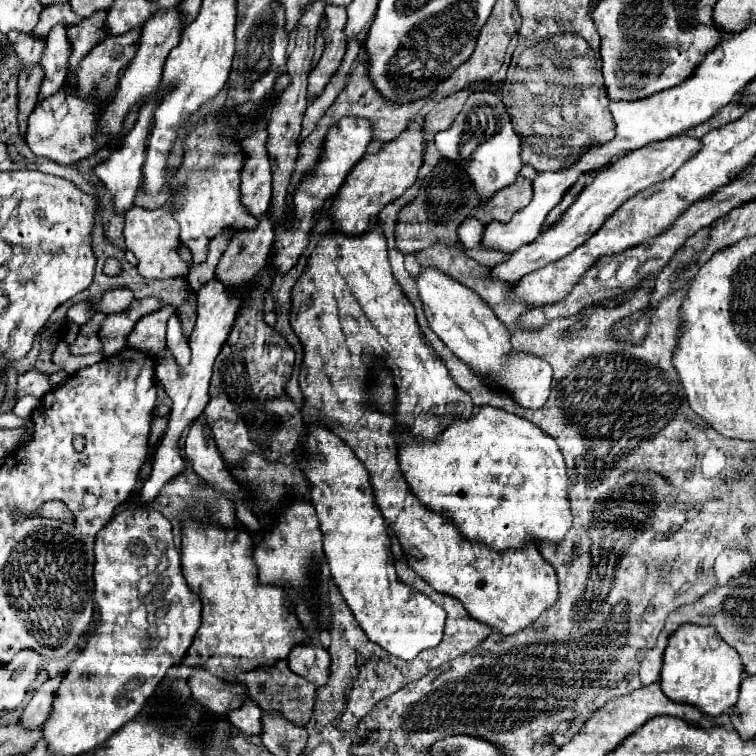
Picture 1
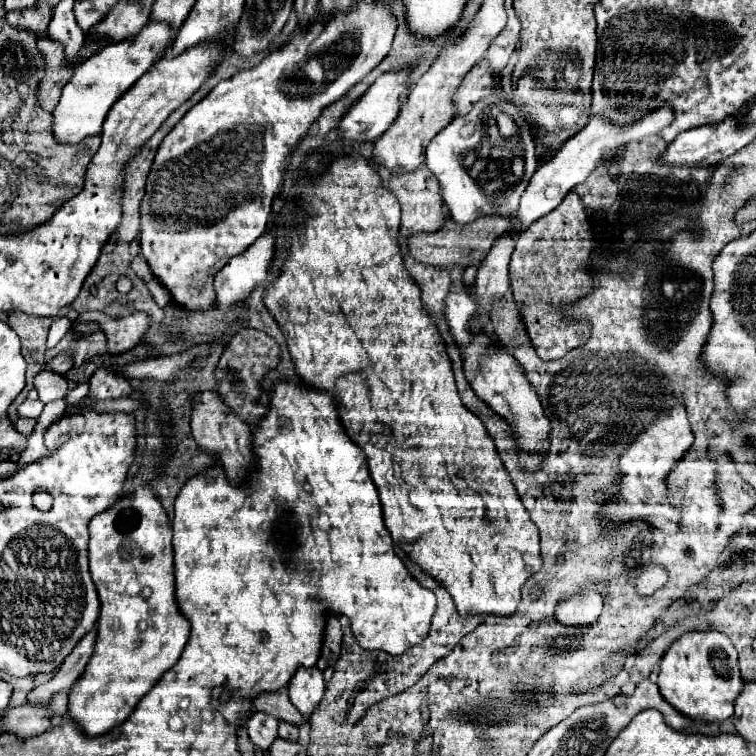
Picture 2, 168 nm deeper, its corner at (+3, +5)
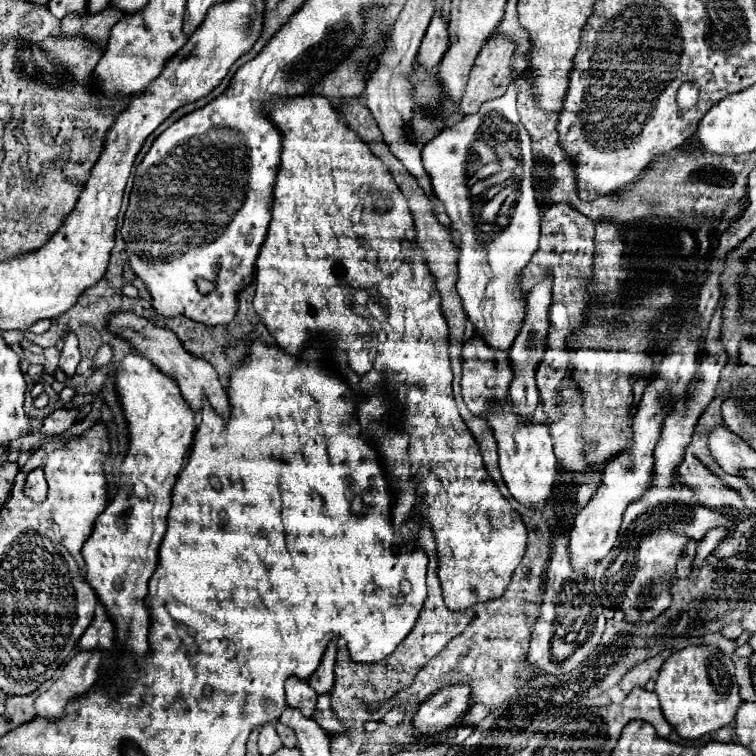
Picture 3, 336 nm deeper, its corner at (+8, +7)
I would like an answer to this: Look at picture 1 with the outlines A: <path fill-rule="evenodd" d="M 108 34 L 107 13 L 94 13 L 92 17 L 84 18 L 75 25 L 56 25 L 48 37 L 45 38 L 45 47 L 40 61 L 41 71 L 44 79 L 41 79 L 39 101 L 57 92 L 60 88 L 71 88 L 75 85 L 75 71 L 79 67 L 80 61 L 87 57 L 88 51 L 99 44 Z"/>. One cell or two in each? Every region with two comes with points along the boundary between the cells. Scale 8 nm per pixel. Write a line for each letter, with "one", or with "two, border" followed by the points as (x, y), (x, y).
A: two, border (67, 26), (66, 35), (71, 53), (68, 56), (66, 86)

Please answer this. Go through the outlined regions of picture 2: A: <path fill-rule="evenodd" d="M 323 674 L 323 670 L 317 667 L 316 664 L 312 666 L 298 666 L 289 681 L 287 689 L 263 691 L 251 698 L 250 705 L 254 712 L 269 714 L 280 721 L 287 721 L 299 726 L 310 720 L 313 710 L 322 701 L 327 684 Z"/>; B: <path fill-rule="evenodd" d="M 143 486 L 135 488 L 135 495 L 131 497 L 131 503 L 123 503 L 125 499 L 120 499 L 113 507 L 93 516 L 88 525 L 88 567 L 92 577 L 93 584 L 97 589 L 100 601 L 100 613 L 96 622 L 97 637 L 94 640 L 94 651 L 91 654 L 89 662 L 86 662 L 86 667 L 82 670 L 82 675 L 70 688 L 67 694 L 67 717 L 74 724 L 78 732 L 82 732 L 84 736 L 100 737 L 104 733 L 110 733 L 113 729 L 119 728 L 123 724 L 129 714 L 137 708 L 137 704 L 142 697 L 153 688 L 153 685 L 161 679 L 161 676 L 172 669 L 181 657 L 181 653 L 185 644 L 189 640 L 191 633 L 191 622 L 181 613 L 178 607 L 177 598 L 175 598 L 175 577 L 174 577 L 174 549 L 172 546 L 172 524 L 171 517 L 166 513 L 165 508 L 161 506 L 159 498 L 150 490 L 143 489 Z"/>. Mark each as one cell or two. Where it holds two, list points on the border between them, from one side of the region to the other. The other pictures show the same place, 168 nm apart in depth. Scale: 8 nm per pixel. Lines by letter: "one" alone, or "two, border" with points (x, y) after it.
A: two, border (287, 689), (290, 702), (306, 721)
B: one

